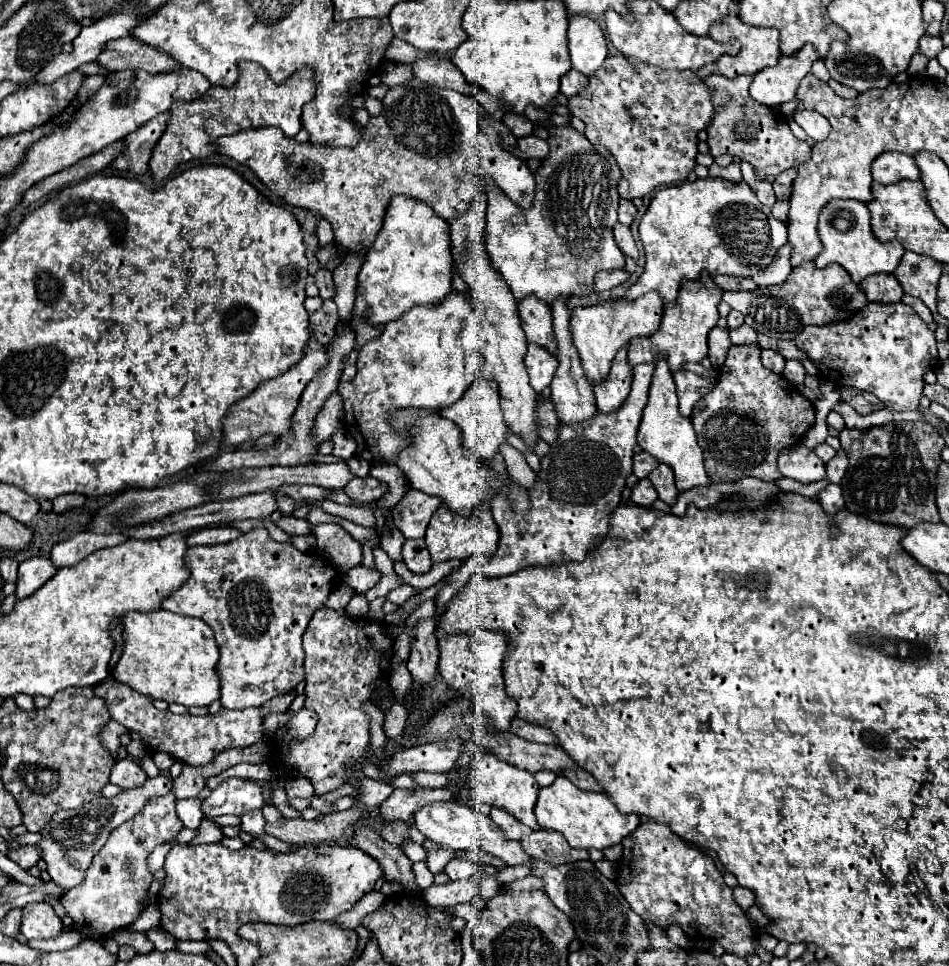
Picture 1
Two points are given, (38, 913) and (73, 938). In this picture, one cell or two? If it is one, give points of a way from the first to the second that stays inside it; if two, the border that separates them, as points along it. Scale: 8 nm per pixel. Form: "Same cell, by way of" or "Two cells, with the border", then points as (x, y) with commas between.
Two cells, with the border (29, 941), (31, 939), (55, 938), (56, 936), (58, 936), (58, 934), (61, 934), (63, 932)

